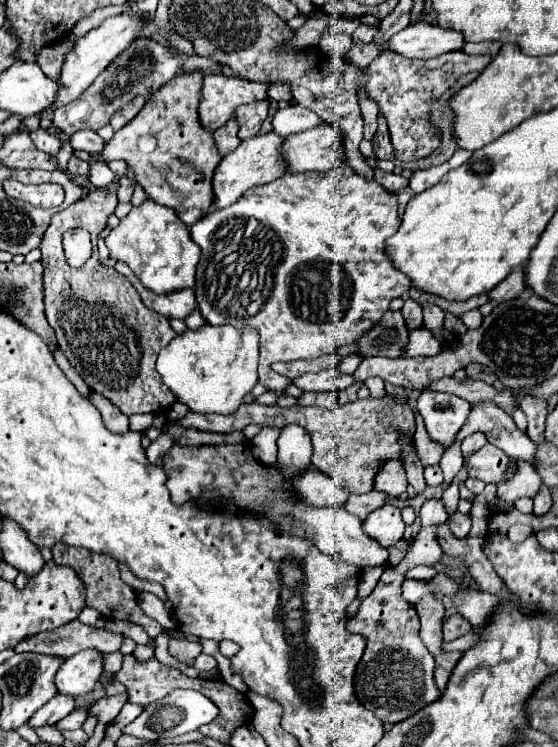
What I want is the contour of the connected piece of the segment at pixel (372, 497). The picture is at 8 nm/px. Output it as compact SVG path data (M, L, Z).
M370 491L366 495L350 495L344 503L344 509L356 517L360 517L360 521L364 521L372 511L380 509L386 501L384 493L378 491Z

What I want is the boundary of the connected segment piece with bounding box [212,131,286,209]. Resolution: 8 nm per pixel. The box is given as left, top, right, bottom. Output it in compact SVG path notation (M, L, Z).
M272 131L272 133L266 133L266 135L250 137L250 139L242 141L232 153L228 153L220 161L220 167L216 167L214 177L212 177L214 207L216 209L228 207L228 205L236 203L240 199L240 195L244 195L248 189L252 189L256 185L270 183L270 181L282 177L284 175L284 169L286 169L286 165L282 161L282 155L280 155L282 141L284 139Z

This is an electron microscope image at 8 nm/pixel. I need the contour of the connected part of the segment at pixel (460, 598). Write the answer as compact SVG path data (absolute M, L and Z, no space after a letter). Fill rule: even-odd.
M460 589L450 599L456 605L458 613L466 621L472 623L472 627L482 627L482 623L488 625L488 613L492 613L492 609L500 605L500 597L482 593L482 591L474 591L474 589Z

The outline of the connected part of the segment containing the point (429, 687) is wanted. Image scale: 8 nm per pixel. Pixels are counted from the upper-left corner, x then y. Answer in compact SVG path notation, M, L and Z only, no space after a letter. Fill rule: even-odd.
M426 527L418 533L414 543L410 545L404 561L392 569L386 569L372 591L358 609L358 613L348 621L346 629L350 633L362 635L366 639L364 655L356 667L354 675L354 693L358 701L370 709L380 721L400 723L432 701L440 699L440 691L434 683L434 657L420 641L418 629L420 619L408 601L404 601L400 585L404 581L404 573L420 563L438 563L442 557L442 549L436 541L436 527Z

